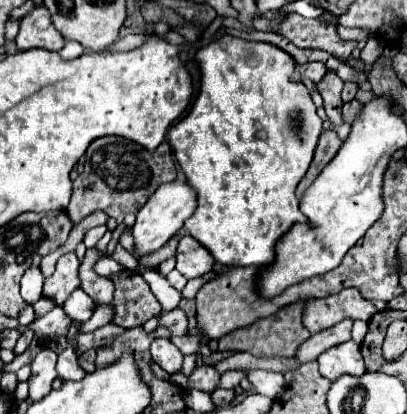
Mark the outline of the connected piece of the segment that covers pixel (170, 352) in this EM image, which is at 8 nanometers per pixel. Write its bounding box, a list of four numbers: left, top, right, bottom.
[151,339,183,373]

